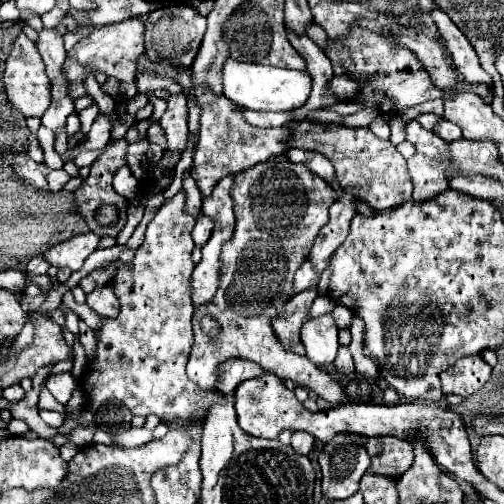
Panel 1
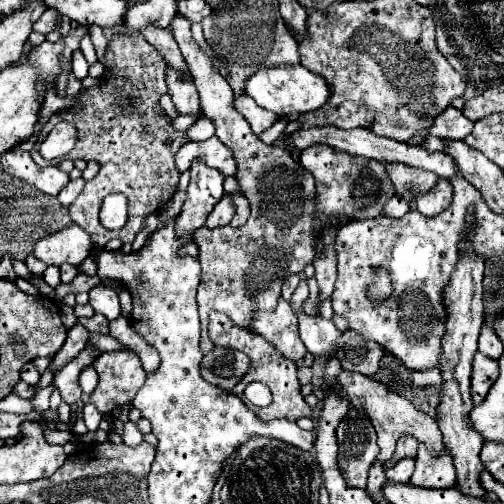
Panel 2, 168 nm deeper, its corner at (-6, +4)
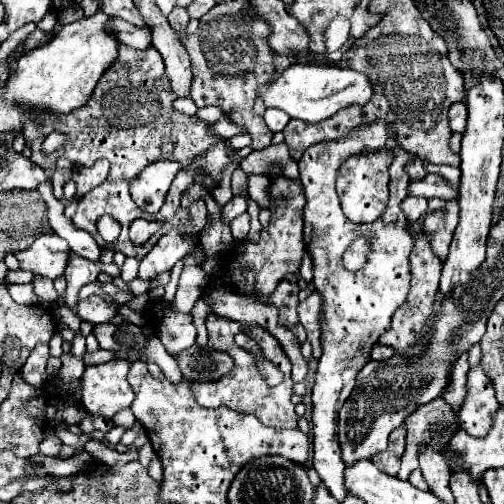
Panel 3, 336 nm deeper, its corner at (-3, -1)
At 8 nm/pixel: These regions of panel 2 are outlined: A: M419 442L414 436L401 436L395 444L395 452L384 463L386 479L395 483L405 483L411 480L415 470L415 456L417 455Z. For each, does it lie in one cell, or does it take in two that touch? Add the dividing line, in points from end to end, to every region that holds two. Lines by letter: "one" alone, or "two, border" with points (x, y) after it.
A: two, border (414, 457), (403, 457), (386, 469)

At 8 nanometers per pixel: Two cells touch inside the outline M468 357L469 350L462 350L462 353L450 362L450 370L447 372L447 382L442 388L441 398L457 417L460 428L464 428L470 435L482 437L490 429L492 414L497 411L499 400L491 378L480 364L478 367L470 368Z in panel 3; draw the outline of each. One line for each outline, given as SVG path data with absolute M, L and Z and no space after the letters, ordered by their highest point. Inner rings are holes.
M462 350L458 357L450 362L450 370L447 372L446 386L442 388L441 398L454 416L460 412L464 405L468 389L469 350Z
M479 364L468 371L468 389L456 416L460 428L475 437L482 437L490 429L492 414L495 414L499 405L496 390L491 378Z

